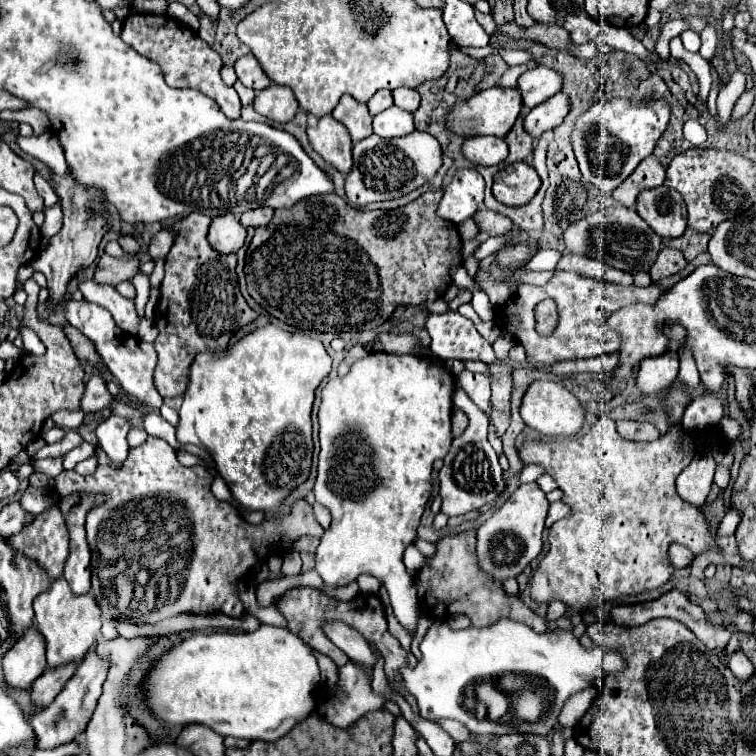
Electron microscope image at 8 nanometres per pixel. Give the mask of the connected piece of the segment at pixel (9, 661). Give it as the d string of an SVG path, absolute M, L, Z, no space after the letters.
M31 629L15 647L11 647L3 659L3 677L5 683L13 689L29 689L31 683L47 669L45 661L45 647L43 647L43 635L39 631Z

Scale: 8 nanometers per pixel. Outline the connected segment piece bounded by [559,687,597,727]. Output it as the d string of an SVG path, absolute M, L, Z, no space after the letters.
M589 687L587 691L581 691L579 695L571 697L571 699L565 703L565 707L563 707L561 715L559 715L559 723L561 723L563 727L573 727L573 725L585 715L585 711L587 711L589 705L593 703L595 695L597 695L597 691L595 691L593 687Z

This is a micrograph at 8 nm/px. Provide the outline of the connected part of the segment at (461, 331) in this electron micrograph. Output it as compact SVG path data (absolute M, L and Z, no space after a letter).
M449 311L443 315L431 313L427 319L427 331L431 335L429 351L447 361L447 359L473 359L483 363L497 363L497 357L475 329L473 321L463 317L457 311Z

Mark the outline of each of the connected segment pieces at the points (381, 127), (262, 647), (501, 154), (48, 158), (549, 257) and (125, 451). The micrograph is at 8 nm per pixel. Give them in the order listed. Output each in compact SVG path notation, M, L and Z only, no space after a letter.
M389 107L387 111L381 111L379 115L373 117L373 131L379 137L391 139L391 137L403 137L411 131L415 131L413 125L413 115L405 109L399 107Z
M261 625L251 633L197 633L183 639L155 663L145 687L149 695L149 707L169 727L201 723L211 727L221 737L231 735L249 741L277 741L297 723L315 713L319 683L321 671L315 649L311 649L309 643L305 643L287 627Z
M469 137L465 139L461 153L473 165L499 165L507 157L507 143L501 137Z
M51 131L43 133L43 135L33 135L33 137L19 137L17 143L25 153L29 153L35 159L43 161L45 165L49 165L55 175L65 177L69 173L61 143L59 143L59 139L55 139L55 135L51 135Z
M543 249L527 265L523 265L523 269L525 271L549 271L549 269L555 269L559 259L561 259L561 255L557 251Z
M111 415L95 431L97 439L99 439L99 447L107 453L113 469L123 467L123 463L129 455L129 445L127 445L127 439L125 439L129 429L131 427L127 427L125 419L119 419L117 415Z

